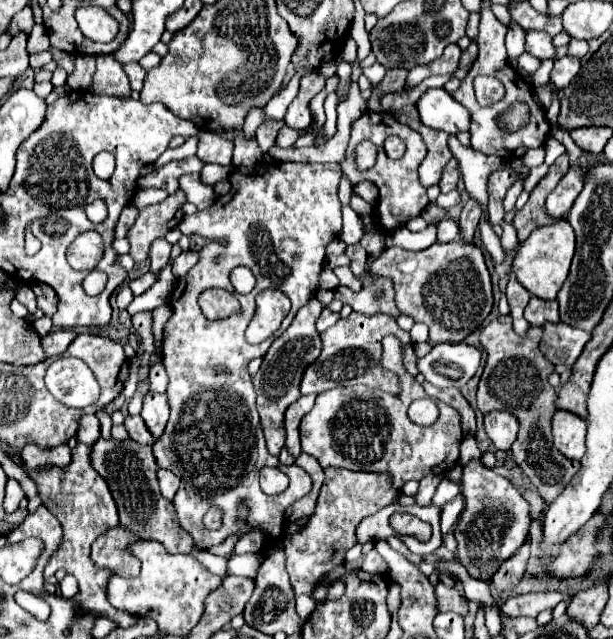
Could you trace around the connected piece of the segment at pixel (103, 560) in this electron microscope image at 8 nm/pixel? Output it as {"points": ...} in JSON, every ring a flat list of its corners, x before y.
{"points":[[115,526,103,536,99,536,91,546,91,552,95,552,93,554,95,566,109,568,117,576,123,576,123,578,139,576,139,560,127,552,129,542,133,540,137,538,133,538,133,534,125,534,121,526]]}

